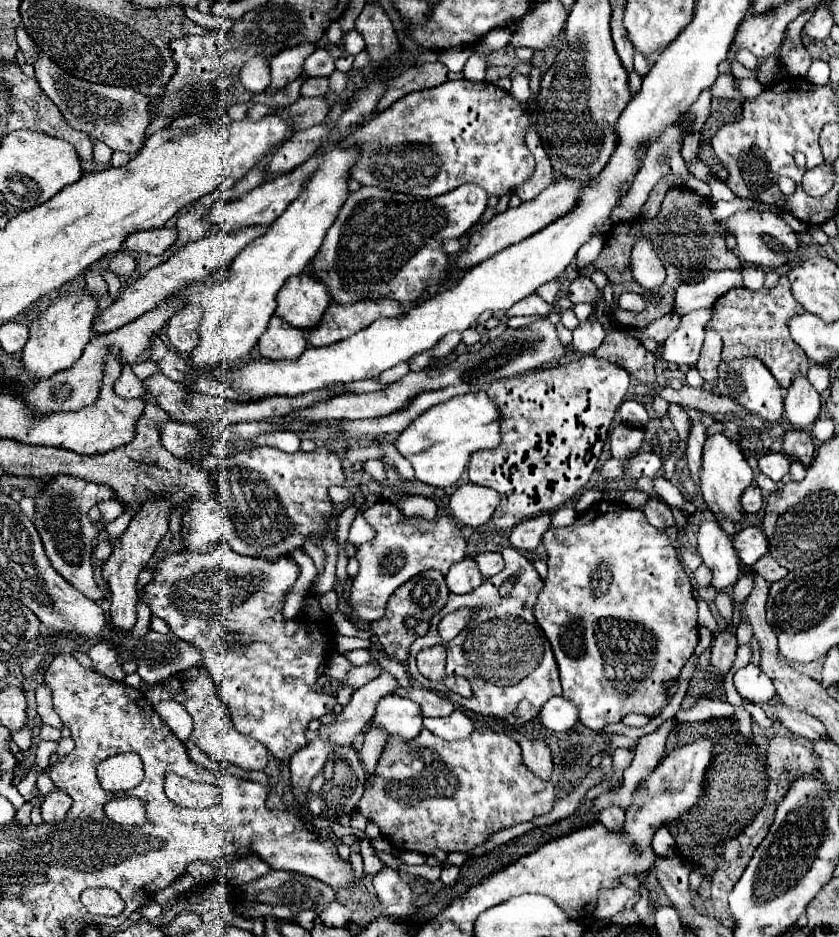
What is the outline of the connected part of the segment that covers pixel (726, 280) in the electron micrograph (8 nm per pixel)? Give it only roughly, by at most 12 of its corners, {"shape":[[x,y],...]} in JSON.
{"shape":[[714,270],[696,284],[680,284],[674,312],[684,316],[736,286],[734,270]]}

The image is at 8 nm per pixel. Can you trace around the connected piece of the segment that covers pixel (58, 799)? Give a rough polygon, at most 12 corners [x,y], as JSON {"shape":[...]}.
{"shape":[[62,790],[46,796],[44,822],[64,820],[72,798]]}

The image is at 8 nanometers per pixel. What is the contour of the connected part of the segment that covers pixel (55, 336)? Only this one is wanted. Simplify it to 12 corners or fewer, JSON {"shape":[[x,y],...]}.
{"shape":[[62,294],[30,324],[32,380],[68,370],[92,338],[98,300]]}

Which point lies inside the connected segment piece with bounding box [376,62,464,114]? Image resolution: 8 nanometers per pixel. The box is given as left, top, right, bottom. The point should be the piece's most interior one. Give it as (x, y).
(424, 76)

